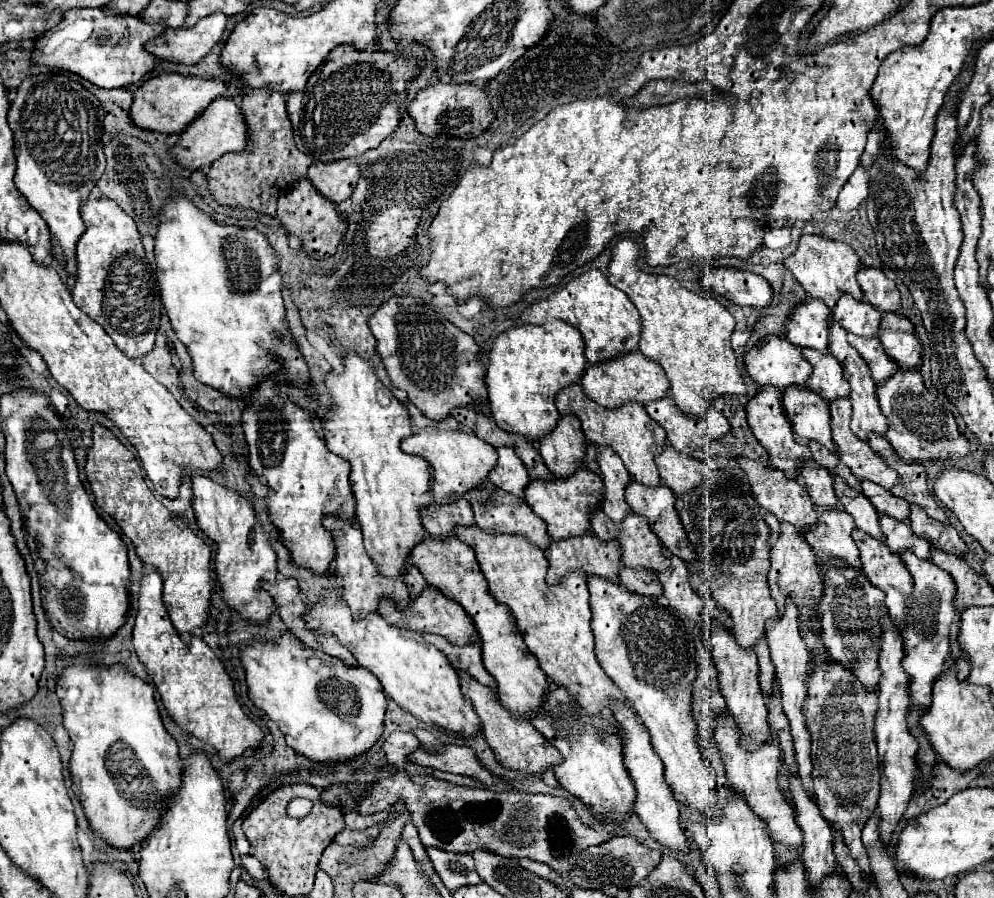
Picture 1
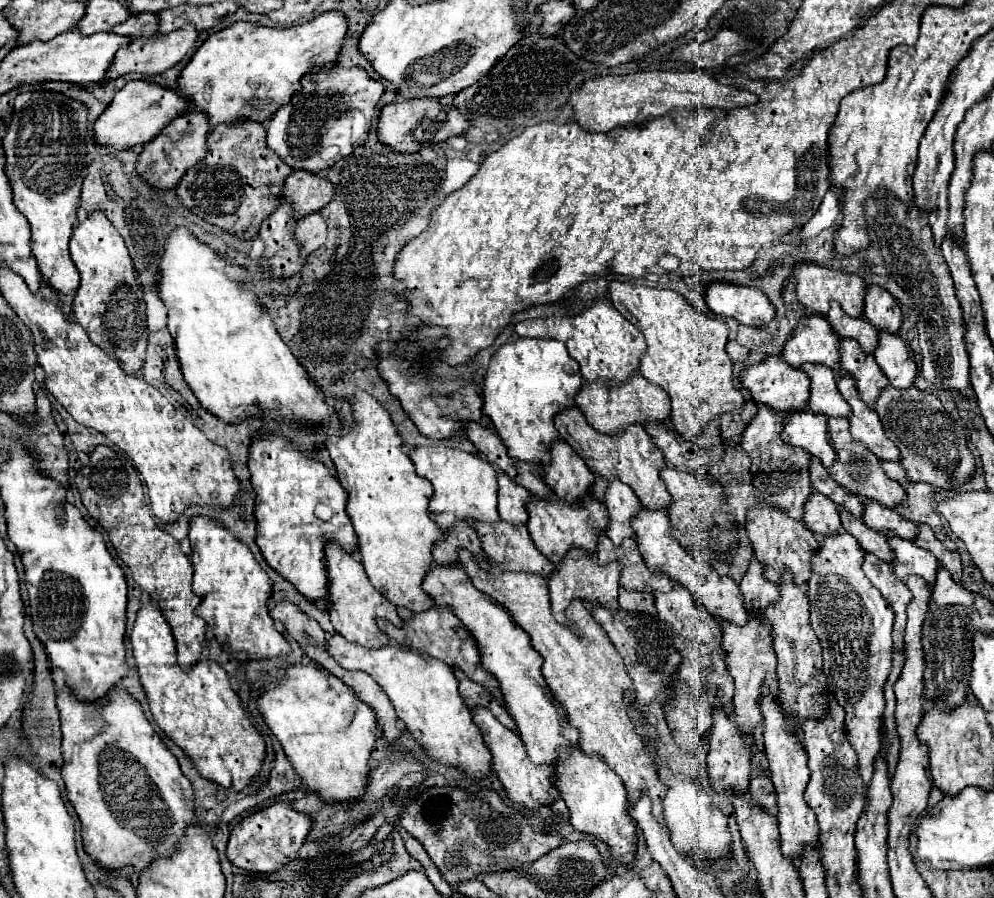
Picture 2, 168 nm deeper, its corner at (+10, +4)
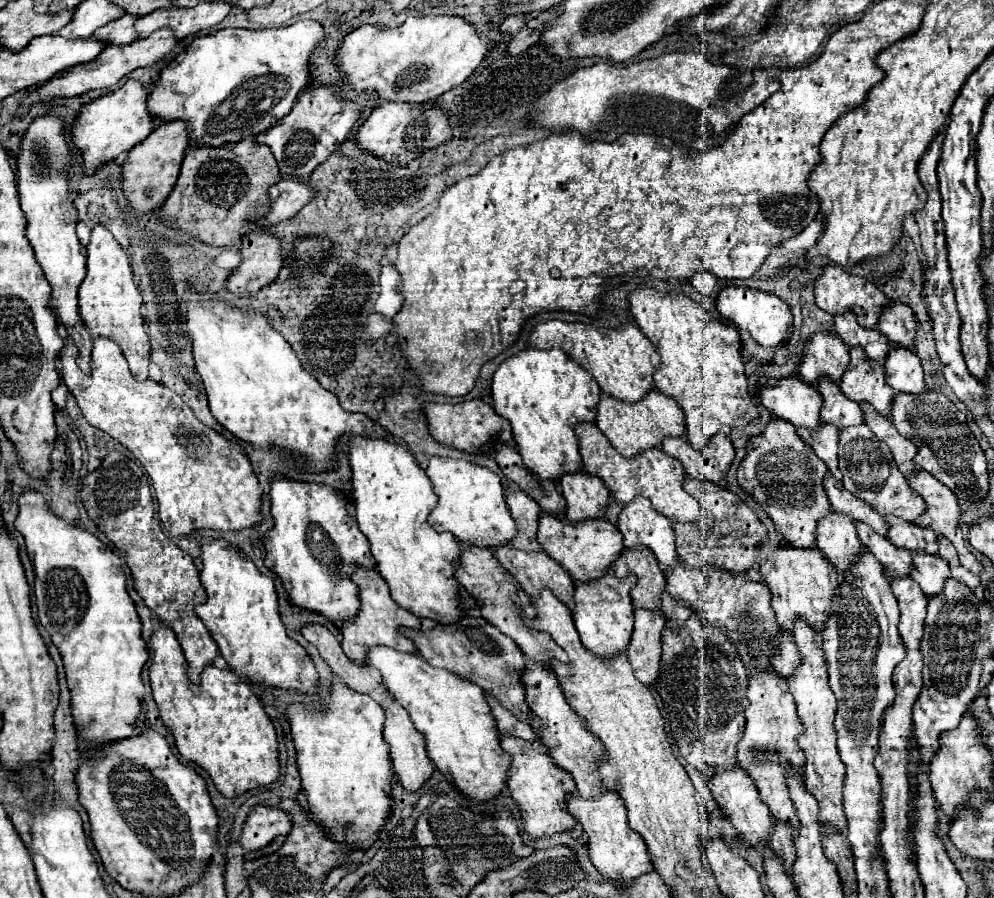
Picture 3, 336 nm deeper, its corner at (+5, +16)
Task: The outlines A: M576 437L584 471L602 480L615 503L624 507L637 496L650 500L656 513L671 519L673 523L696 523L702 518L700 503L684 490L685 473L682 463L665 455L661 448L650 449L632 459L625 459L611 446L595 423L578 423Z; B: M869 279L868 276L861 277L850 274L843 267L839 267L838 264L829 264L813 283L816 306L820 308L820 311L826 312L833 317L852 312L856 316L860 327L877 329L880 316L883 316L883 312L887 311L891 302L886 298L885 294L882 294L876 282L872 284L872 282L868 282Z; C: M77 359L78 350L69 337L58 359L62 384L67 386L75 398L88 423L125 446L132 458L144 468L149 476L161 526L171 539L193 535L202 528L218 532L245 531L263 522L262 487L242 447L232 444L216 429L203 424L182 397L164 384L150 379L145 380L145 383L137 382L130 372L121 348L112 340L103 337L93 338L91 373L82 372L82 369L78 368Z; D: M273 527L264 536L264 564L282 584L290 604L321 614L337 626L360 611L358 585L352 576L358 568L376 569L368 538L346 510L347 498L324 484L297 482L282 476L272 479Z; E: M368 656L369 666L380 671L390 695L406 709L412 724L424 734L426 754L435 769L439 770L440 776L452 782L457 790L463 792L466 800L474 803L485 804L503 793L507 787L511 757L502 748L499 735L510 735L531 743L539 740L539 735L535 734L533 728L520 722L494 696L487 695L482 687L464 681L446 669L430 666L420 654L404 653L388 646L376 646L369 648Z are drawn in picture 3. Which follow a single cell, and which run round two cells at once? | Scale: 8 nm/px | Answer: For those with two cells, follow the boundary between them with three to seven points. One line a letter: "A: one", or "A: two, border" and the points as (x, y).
A: one
B: one
C: one
D: one
E: two, border (487, 695), (485, 698), (496, 721), (499, 734)

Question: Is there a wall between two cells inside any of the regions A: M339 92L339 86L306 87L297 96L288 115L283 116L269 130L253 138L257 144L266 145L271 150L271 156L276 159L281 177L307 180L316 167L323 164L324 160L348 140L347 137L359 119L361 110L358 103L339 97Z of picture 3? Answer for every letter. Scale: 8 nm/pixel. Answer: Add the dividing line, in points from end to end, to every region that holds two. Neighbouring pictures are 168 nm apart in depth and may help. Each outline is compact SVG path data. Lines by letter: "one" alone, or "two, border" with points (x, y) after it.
A: one

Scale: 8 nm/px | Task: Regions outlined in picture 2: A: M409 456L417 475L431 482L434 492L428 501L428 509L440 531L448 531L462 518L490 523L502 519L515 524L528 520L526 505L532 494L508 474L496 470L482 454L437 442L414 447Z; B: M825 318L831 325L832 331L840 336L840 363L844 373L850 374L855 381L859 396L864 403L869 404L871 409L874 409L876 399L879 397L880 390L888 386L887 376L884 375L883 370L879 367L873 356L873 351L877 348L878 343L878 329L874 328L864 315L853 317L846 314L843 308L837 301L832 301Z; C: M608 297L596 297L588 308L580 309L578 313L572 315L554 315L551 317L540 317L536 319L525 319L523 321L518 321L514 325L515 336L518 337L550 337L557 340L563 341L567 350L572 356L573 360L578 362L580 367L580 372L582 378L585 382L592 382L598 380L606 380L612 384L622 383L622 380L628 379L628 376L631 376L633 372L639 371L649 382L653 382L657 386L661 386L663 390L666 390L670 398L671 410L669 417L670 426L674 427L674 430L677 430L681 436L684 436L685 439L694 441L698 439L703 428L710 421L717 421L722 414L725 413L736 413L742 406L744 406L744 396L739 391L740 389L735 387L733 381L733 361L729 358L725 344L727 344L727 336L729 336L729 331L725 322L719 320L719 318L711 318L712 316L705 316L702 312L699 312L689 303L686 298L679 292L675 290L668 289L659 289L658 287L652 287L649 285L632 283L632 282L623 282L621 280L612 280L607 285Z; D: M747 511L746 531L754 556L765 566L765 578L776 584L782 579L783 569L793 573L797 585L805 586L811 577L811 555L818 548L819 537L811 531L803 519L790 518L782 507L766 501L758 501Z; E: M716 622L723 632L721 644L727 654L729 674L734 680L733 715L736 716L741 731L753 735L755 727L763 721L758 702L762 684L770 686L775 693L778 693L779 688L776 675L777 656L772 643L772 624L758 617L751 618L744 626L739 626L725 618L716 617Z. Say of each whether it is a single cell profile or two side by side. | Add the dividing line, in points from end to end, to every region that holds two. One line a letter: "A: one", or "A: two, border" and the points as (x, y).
A: two, border (497, 470), (495, 498), (497, 500), (497, 513), (500, 518)
B: two, border (840, 337), (846, 336), (854, 339), (865, 351), (871, 353)
C: two, border (608, 297), (612, 304), (638, 328), (643, 336), (645, 349), (639, 357), (638, 370)
D: one
E: one

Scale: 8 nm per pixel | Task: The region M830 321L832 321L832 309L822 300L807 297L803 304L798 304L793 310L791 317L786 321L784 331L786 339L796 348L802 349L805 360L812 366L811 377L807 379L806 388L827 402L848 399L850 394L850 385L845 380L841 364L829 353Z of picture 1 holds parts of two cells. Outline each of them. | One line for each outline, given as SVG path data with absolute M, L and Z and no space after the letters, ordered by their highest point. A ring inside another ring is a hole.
M807 297L786 321L784 335L796 348L812 348L828 354L830 321L832 309L822 300Z
M802 348L802 353L807 363L812 366L806 388L827 402L848 399L850 385L845 380L843 368L837 358L831 353L822 354L812 348Z

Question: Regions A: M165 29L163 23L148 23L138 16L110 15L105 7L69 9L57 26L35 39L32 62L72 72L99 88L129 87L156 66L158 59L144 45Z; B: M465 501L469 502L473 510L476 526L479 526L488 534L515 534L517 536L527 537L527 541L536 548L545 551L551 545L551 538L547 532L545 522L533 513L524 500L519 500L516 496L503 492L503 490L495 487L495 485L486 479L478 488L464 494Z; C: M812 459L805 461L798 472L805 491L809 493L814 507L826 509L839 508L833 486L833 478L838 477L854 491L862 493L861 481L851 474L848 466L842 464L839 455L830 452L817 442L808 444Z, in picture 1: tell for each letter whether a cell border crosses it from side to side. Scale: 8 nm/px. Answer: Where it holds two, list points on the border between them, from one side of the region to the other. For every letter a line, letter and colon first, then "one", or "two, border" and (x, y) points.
A: one
B: one
C: two, border (812, 458), (816, 463), (824, 467), (832, 478)

